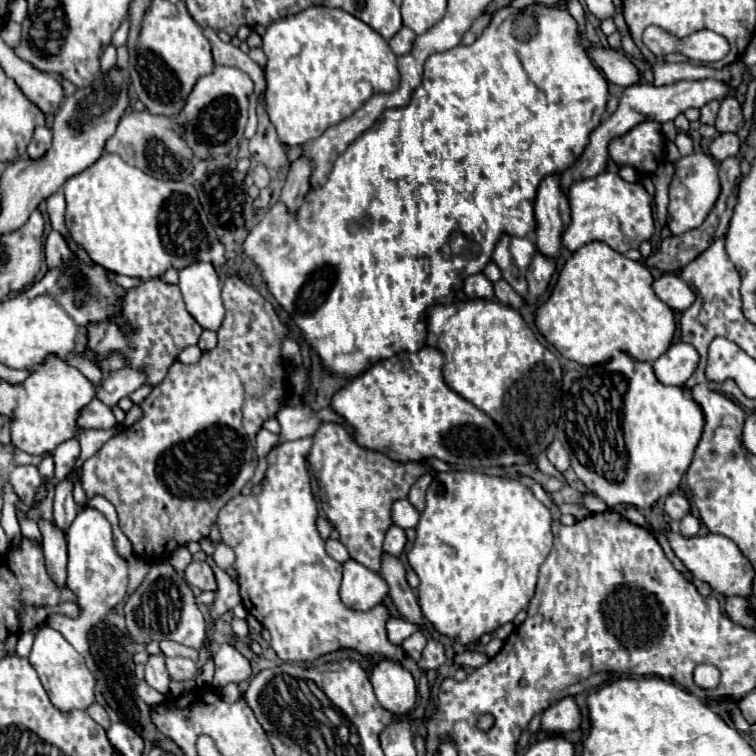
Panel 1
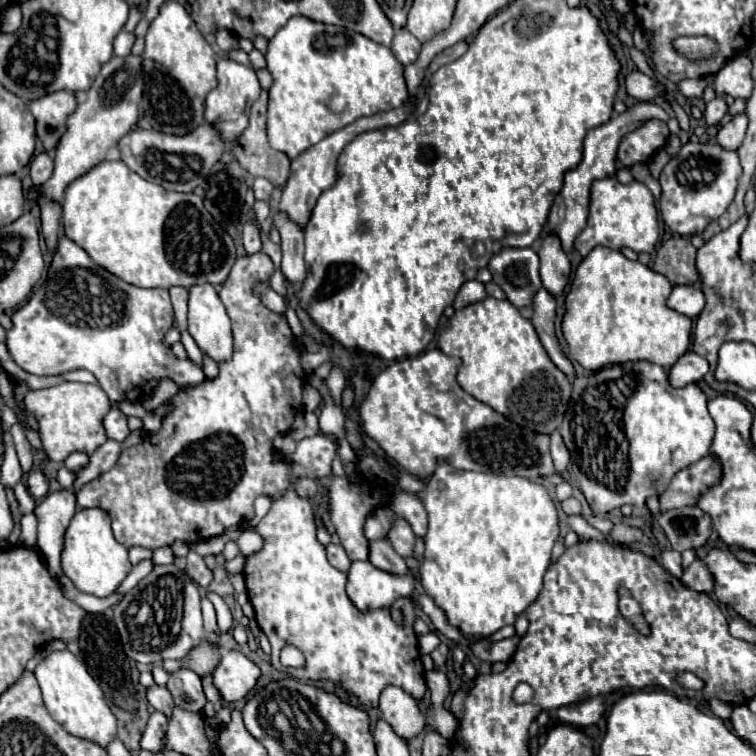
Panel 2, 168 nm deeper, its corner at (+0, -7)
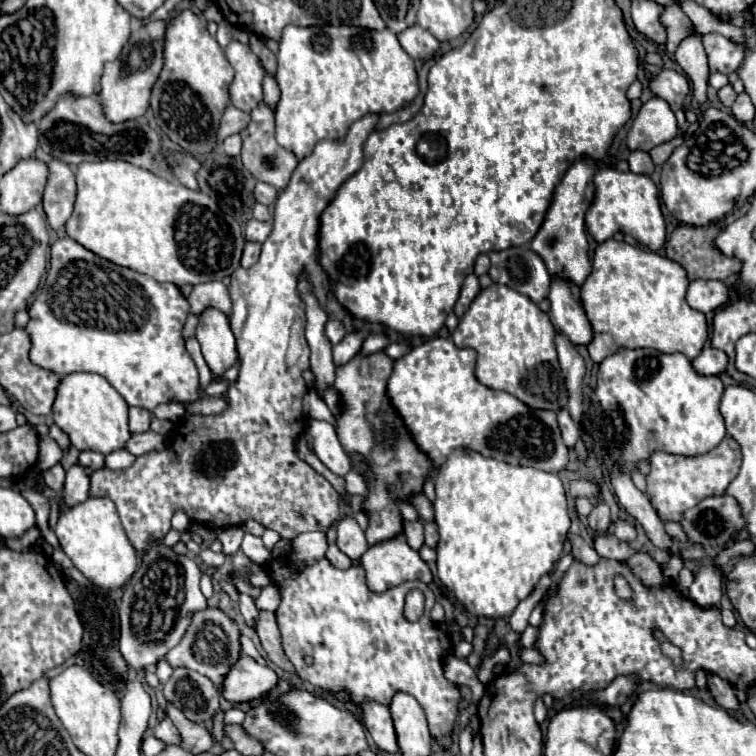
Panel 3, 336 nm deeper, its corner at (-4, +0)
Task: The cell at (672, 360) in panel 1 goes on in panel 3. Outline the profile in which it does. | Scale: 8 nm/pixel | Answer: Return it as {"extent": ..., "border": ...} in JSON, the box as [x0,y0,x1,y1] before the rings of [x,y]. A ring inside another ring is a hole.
{"extent":[693,346,727,376],"border":[[[705,346],[703,352],[693,360],[693,368],[705,376],[723,374],[727,368],[727,354],[713,346]]]}

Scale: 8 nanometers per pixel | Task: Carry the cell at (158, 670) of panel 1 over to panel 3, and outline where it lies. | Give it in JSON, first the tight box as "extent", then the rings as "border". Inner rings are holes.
{"extent":[165,704,213,754],"border":[[[167,704],[165,714],[167,714],[167,718],[171,718],[171,722],[175,724],[175,728],[181,734],[181,748],[185,748],[185,750],[189,750],[193,754],[201,754],[201,752],[211,750],[213,738],[203,726],[187,720],[185,714],[179,708],[175,708],[173,704]]]}

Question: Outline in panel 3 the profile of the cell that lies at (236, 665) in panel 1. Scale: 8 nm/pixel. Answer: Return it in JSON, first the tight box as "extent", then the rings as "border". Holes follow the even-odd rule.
{"extent":[223,654,277,702],"border":[[[241,654],[237,664],[225,676],[223,696],[233,702],[251,702],[277,686],[277,674],[269,666],[259,666],[253,658]]]}

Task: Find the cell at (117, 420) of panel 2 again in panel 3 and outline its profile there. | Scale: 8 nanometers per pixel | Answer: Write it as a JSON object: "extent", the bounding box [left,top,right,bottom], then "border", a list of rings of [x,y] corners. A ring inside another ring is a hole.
{"extent":[129,408,153,432],"border":[[[129,408],[129,428],[131,432],[147,432],[153,420],[153,412],[145,408]]]}

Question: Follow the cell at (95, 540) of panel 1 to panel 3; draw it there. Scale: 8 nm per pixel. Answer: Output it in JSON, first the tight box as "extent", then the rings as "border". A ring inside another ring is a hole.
{"extent":[55,498,137,590],"border":[[[87,498],[81,504],[75,504],[71,508],[61,506],[59,510],[59,520],[55,526],[55,534],[61,542],[63,552],[73,560],[73,564],[77,566],[77,570],[91,580],[95,586],[103,588],[103,590],[115,590],[127,584],[127,580],[133,576],[133,572],[137,570],[137,556],[135,556],[135,548],[129,544],[129,538],[119,522],[119,514],[115,504],[109,498]]]}

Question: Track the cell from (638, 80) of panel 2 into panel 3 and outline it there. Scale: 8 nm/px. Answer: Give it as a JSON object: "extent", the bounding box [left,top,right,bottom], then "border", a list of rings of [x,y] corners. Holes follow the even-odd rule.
{"extent":[651,70,691,110],"border":[[[661,70],[653,80],[651,80],[651,90],[653,94],[657,94],[659,98],[667,100],[671,104],[673,110],[683,106],[683,100],[687,98],[687,94],[691,92],[689,80],[675,72],[675,70]]]}

